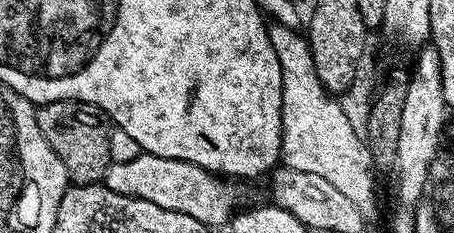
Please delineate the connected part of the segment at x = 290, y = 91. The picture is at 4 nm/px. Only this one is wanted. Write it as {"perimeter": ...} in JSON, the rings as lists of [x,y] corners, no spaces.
{"perimeter":[[[283,25],[268,27],[271,45],[282,68],[282,126],[279,150],[282,163],[291,169],[320,175],[350,198],[366,215],[377,208],[372,156],[366,141],[357,132],[344,108],[317,78],[315,63],[306,37]]]}

